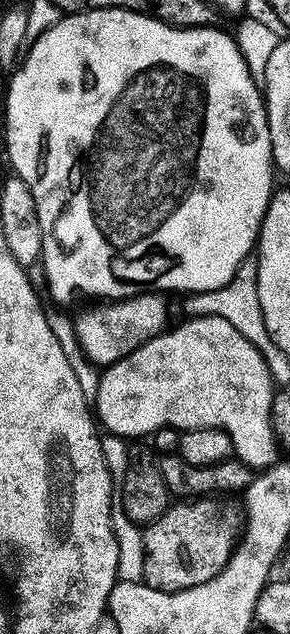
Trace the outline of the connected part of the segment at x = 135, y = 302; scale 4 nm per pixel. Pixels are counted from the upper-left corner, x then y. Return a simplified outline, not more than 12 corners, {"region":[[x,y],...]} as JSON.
{"region":[[158,292],[73,319],[87,360],[111,366],[168,326]]}

